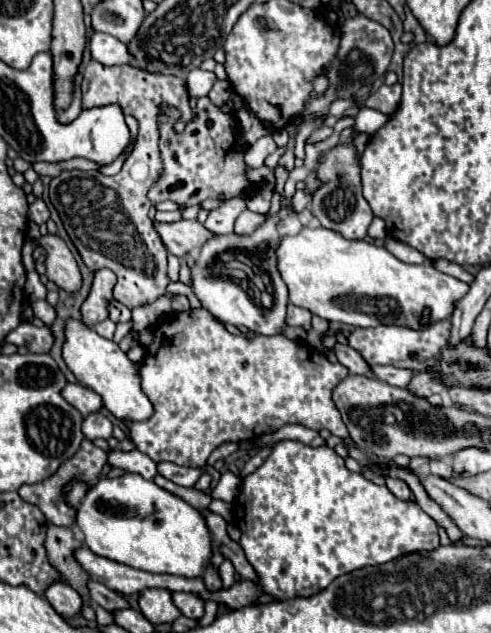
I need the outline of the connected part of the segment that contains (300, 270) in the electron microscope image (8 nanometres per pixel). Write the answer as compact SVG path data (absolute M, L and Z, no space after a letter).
M303 226L295 236L283 236L277 250L277 266L289 288L291 304L349 326L397 324L419 328L423 306L431 308L431 320L443 320L453 314L455 302L469 290L469 284L439 272L431 262L405 264L383 246L347 240L323 226Z

